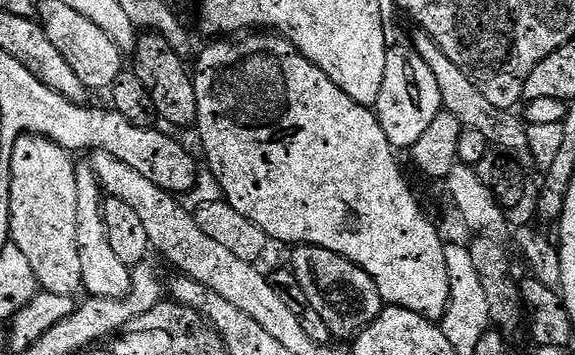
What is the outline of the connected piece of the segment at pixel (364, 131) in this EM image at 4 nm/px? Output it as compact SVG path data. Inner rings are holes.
M255 31L250 35L240 36L238 39L215 39L212 45L207 45L199 53L195 65L193 61L193 80L197 93L197 115L195 125L199 129L199 141L203 144L203 153L207 156L206 168L210 169L220 183L223 192L222 200L233 207L245 219L257 223L261 231L265 231L272 242L288 241L288 246L316 245L322 249L333 251L345 259L349 259L357 267L361 267L377 283L377 291L388 306L397 309L408 309L422 317L432 319L442 318L447 307L447 292L449 279L445 267L445 244L439 237L439 226L431 222L423 214L419 201L413 190L407 186L399 165L395 162L396 150L389 143L385 131L381 131L379 118L368 106L357 103L321 71L289 39L279 36L274 31Z

